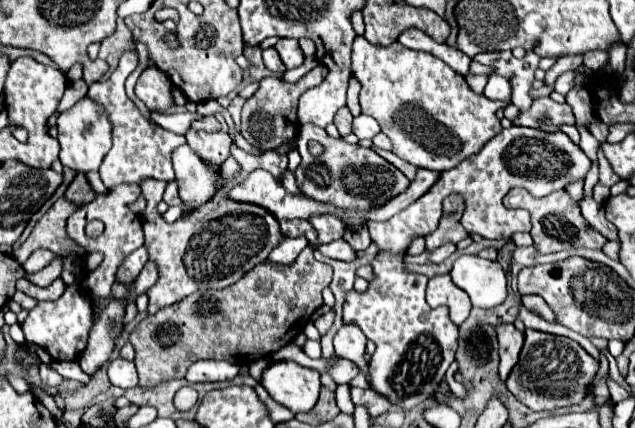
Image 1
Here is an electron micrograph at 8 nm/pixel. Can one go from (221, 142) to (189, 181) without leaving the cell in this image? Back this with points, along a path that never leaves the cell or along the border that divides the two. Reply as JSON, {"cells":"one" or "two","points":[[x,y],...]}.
{"cells":"two","points":[[187,143],[190,145],[190,148],[198,155],[198,158],[203,159],[203,161],[205,163],[208,163],[211,167],[218,168]]}

